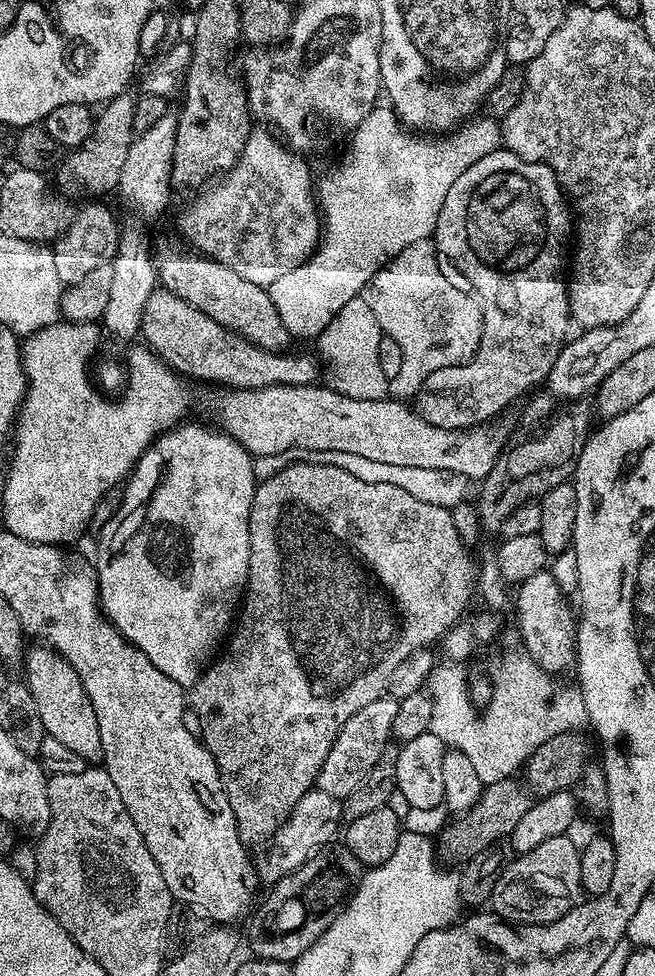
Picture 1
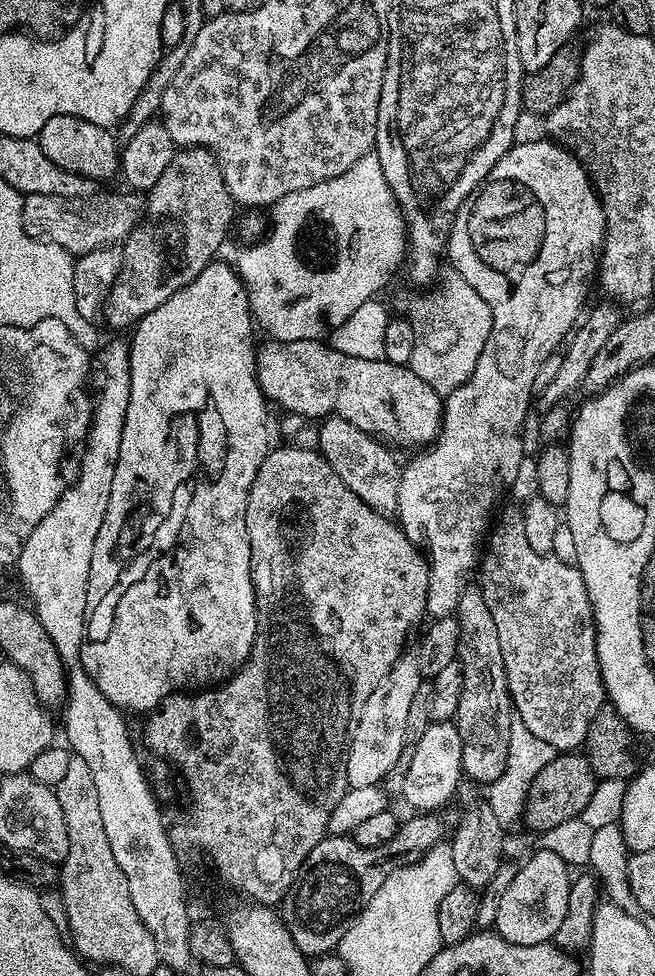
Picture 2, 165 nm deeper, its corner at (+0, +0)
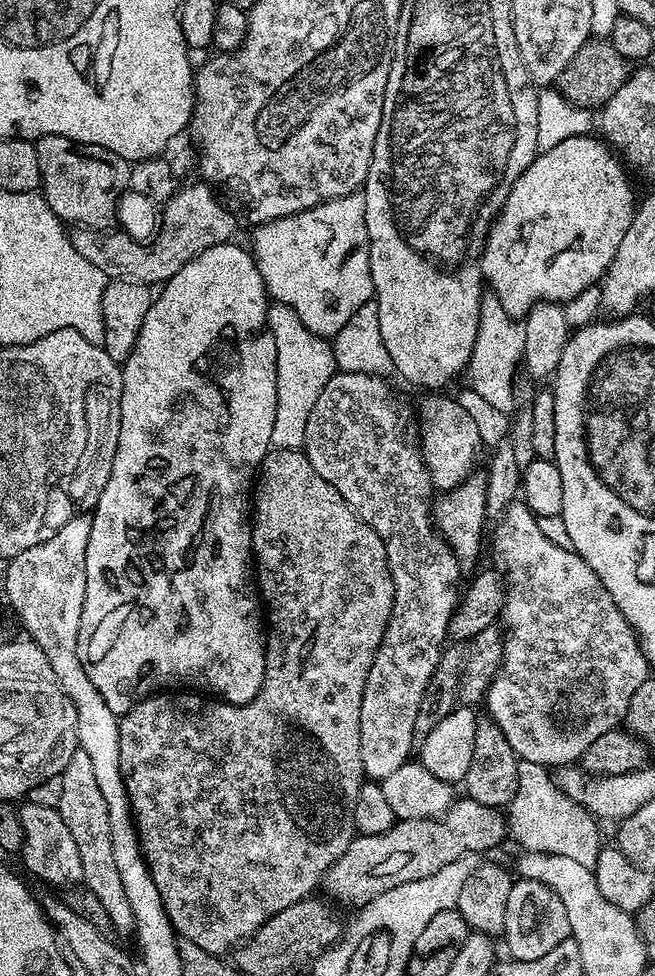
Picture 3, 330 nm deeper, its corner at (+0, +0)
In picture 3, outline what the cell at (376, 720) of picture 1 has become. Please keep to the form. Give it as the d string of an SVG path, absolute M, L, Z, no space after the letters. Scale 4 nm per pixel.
M336 371L326 382L314 410L310 410L310 422L306 422L306 438L302 449L308 461L314 466L346 503L362 517L370 527L384 540L384 549L388 559L388 569L394 582L394 606L392 617L386 626L386 634L376 651L374 662L368 671L366 686L362 694L360 711L360 753L365 777L369 781L379 782L386 774L394 774L398 766L409 763L413 755L412 739L418 721L418 706L430 674L441 667L440 651L444 640L449 639L448 619L458 607L462 592L460 571L462 565L452 552L452 548L436 530L432 518L434 489L424 466L424 453L408 437L408 419L413 419L414 412L400 401L400 396L388 385L383 376L370 374L350 374Z

